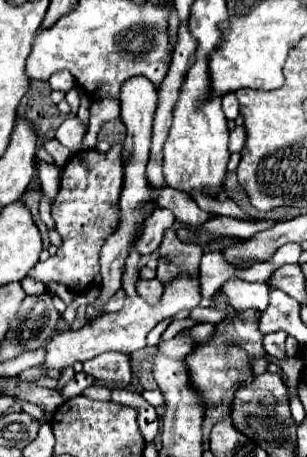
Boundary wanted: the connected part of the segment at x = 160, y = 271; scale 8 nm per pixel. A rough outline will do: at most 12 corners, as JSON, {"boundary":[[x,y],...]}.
{"boundary":[[168,228],[160,242],[156,278],[198,272],[202,248],[184,244]]}

